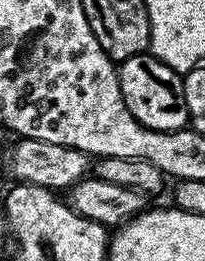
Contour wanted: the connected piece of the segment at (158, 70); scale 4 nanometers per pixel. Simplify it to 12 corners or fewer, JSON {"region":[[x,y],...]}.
{"region":[[151,54],[119,61],[138,123],[189,127],[184,77]]}

